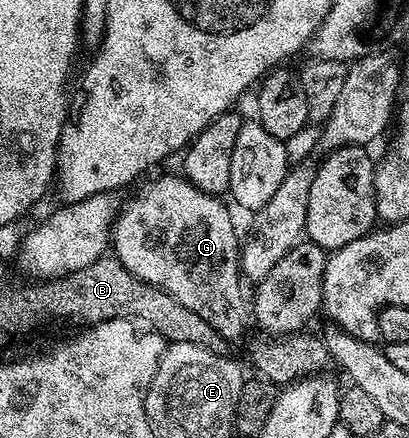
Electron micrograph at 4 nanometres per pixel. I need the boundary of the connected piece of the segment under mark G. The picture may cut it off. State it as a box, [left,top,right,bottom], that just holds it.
[110,173,250,340]

